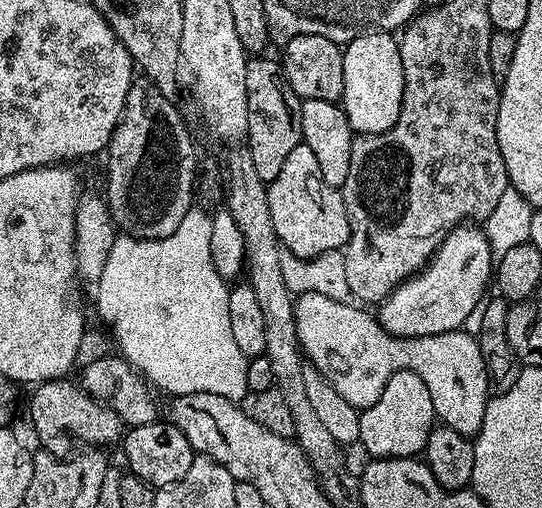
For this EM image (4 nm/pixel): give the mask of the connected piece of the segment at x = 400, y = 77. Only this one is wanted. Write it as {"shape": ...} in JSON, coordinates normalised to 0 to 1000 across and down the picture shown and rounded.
{"shape":[[[673,61],[640,83],[633,98],[638,122],[638,173],[631,213],[651,264],[703,262],[727,250],[745,185],[745,142],[736,79],[716,61]]]}

